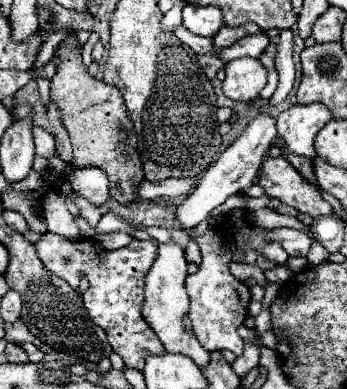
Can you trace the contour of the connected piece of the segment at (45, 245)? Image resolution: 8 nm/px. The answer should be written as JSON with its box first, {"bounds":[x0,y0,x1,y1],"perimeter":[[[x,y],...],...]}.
{"bounds":[37,233,165,371],"perimeter":[[[43,233],[37,241],[37,255],[45,269],[67,283],[79,283],[81,277],[89,279],[85,309],[107,333],[107,341],[113,345],[113,351],[121,355],[129,369],[141,371],[141,365],[145,365],[145,353],[165,353],[165,347],[157,341],[157,335],[141,317],[141,305],[145,301],[145,275],[157,259],[157,245],[133,239],[127,247],[109,251],[95,239],[69,241],[55,233]]]}

